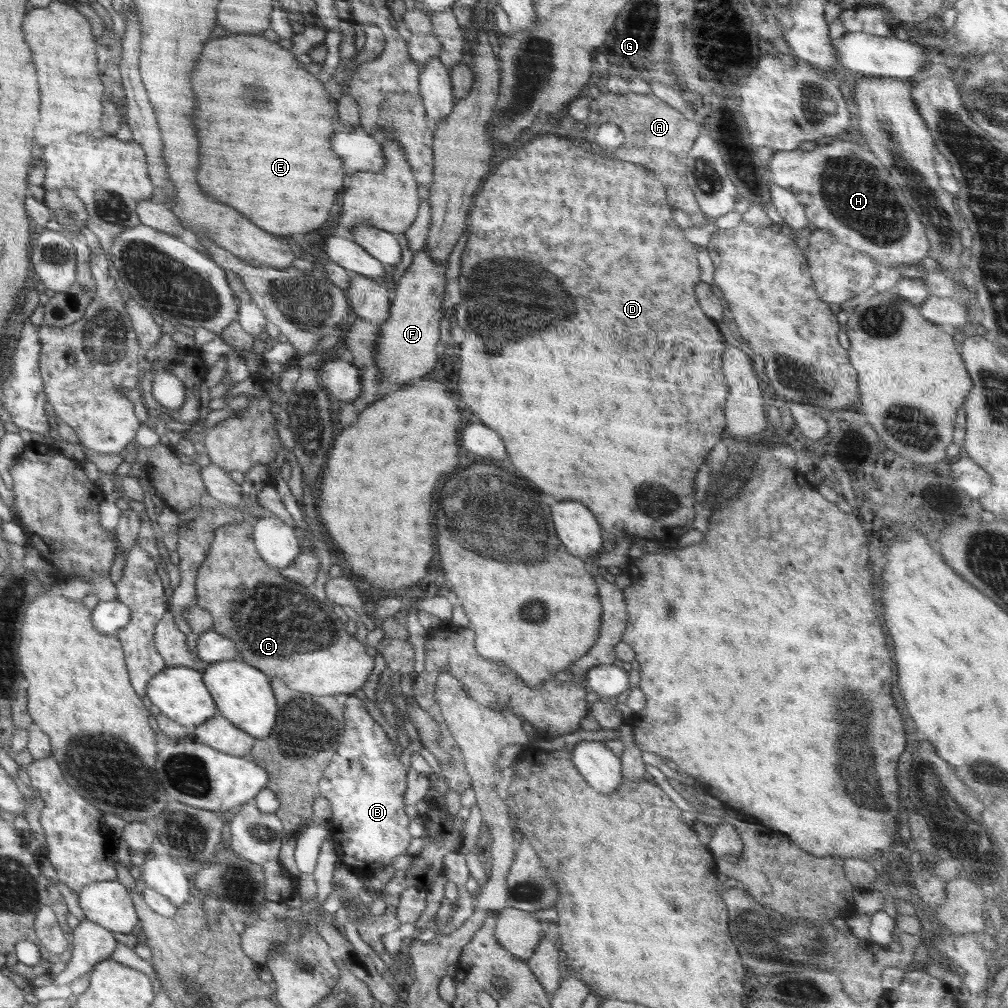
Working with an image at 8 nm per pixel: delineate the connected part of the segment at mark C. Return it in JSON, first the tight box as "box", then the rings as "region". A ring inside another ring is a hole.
{"box":[195,517,374,696],"region":[[[246,517],[242,523],[228,524],[216,530],[204,562],[198,567],[195,584],[197,606],[212,615],[211,629],[228,637],[235,644],[235,658],[246,660],[246,663],[259,668],[270,678],[279,678],[292,690],[316,696],[332,696],[332,693],[341,696],[359,694],[374,668],[374,653],[371,648],[365,641],[356,641],[356,634],[350,635],[347,630],[343,638],[336,640],[336,632],[340,632],[342,624],[338,615],[324,602],[317,601],[313,589],[286,578],[279,569],[270,567],[262,560],[252,541],[254,524],[256,519]]]}

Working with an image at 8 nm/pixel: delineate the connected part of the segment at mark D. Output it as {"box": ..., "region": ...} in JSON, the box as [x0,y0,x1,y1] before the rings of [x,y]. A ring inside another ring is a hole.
{"box":[456,134,728,541],"region":[[[539,134],[530,140],[530,144],[524,146],[526,150],[520,148],[516,156],[498,164],[496,172],[482,186],[482,192],[479,189],[475,193],[474,208],[470,210],[468,216],[470,236],[460,260],[461,301],[458,304],[460,318],[456,318],[460,328],[464,324],[464,332],[468,336],[462,344],[462,350],[458,350],[458,354],[462,354],[460,396],[488,428],[496,430],[502,436],[514,468],[518,468],[522,476],[532,480],[542,492],[552,494],[558,500],[580,500],[592,510],[598,524],[610,534],[656,536],[652,538],[654,541],[660,540],[660,536],[674,536],[674,534],[680,536],[688,532],[686,528],[692,528],[692,520],[696,516],[692,508],[696,502],[692,484],[698,466],[704,462],[704,456],[725,439],[725,432],[722,434],[722,430],[727,425],[724,418],[724,402],[728,394],[728,384],[720,372],[724,338],[720,330],[712,324],[712,320],[704,316],[694,296],[694,286],[700,282],[700,268],[698,268],[694,244],[684,238],[678,224],[672,220],[670,204],[666,200],[666,190],[662,182],[658,182],[658,176],[652,174],[648,168],[584,152],[576,148],[570,140],[566,140],[566,137],[552,134]],[[484,260],[486,260],[486,298],[484,298]]]}

